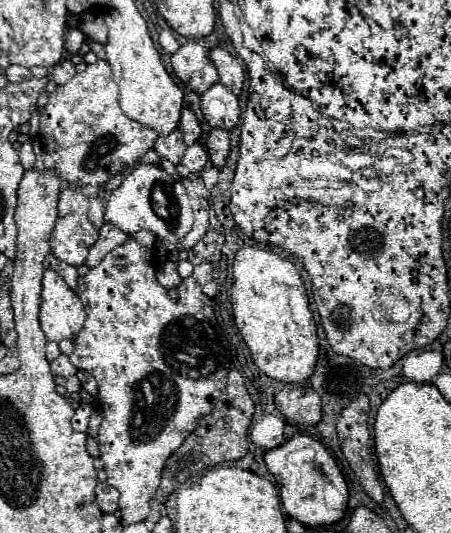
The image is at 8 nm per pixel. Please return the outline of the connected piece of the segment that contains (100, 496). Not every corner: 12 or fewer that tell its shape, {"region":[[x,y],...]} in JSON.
{"region":[[109,483],[95,487],[97,505],[103,513],[117,511],[119,491]]}

